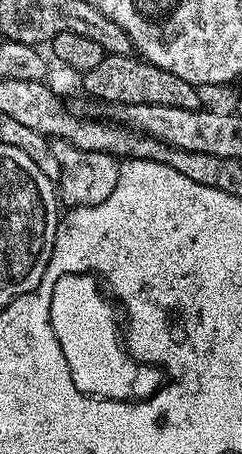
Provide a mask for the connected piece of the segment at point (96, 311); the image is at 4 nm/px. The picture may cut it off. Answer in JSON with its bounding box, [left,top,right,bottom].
[48,269,163,400]

